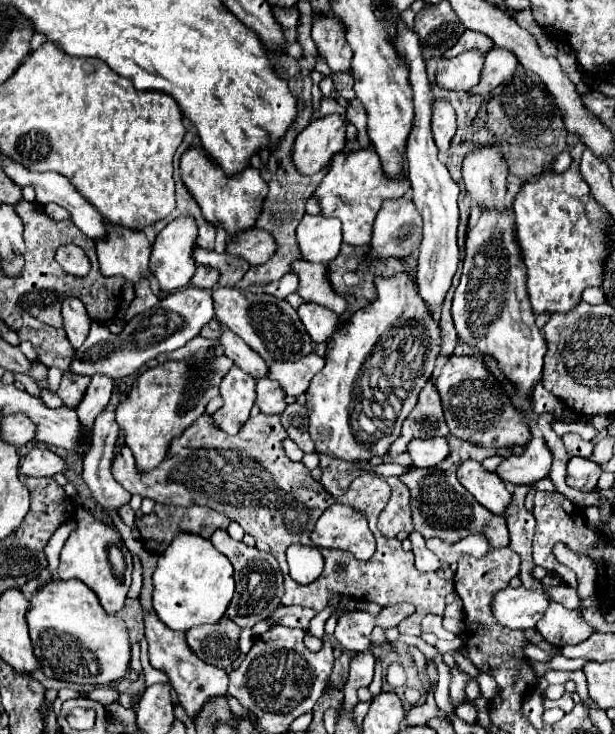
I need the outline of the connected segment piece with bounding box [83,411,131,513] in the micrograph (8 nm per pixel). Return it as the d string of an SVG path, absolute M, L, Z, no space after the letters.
M103 411L97 419L95 419L95 427L93 427L93 439L91 439L91 447L85 455L85 465L83 465L83 479L87 483L87 487L91 489L97 505L101 505L105 511L115 511L119 513L119 509L129 503L131 493L127 489L123 489L111 475L111 459L113 459L113 451L115 451L115 443L119 439L119 425L115 421L115 415L111 411Z

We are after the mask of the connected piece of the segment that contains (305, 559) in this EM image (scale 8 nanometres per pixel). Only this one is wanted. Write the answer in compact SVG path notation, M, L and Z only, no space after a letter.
M291 545L287 549L287 561L291 577L301 585L313 583L323 571L323 557L317 547Z

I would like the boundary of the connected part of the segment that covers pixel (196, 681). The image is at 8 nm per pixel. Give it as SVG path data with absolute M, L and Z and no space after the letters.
M151 613L149 617L145 617L145 639L149 643L149 661L155 669L167 673L169 681L171 681L171 687L175 689L177 697L179 697L179 703L185 707L187 715L189 717L195 717L195 713L201 709L201 705L209 699L209 697L215 697L215 695L225 695L227 693L227 683L229 683L229 677L223 669L215 667L215 665L209 665L209 663L203 663L195 651L191 651L187 647L187 641L185 641L185 633L181 631L173 631L169 629L167 625L163 625L155 613Z

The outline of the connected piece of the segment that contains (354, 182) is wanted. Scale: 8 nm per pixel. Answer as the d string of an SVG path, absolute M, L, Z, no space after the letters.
M373 147L355 149L351 153L337 153L329 165L329 173L323 177L313 197L321 205L321 213L325 217L337 217L343 223L343 241L353 247L363 247L371 239L371 227L375 215L387 199L399 199L409 191L409 183L405 179L391 181L383 175L381 163Z

